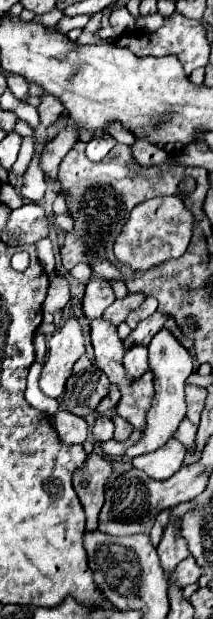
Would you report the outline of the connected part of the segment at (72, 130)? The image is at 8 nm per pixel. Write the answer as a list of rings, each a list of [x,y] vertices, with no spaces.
[[[67,124],[53,140],[47,142],[47,148],[43,150],[43,170],[45,170],[45,176],[51,178],[55,184],[59,184],[57,180],[59,162],[75,146],[77,140],[79,140],[79,128],[75,124]]]

